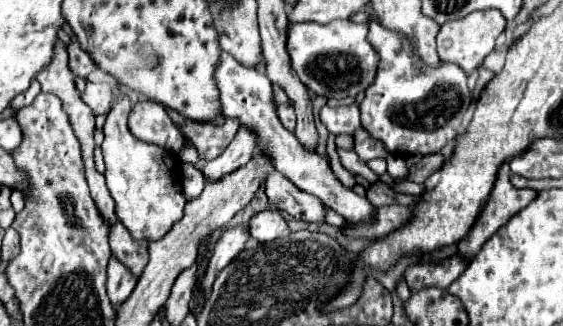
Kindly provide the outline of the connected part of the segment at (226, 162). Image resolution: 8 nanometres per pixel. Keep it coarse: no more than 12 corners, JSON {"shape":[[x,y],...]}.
{"shape":[[240,131],[220,157],[200,169],[208,181],[218,181],[254,157],[256,135]]}

